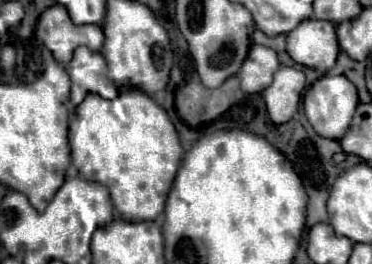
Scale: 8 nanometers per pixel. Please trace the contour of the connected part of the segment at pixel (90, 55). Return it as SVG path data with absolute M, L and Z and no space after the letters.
M79 47L75 49L71 63L65 65L65 71L75 85L87 89L89 93L99 93L105 99L113 99L117 95L117 89L105 89L107 63L103 61L101 53L89 51L87 47Z

